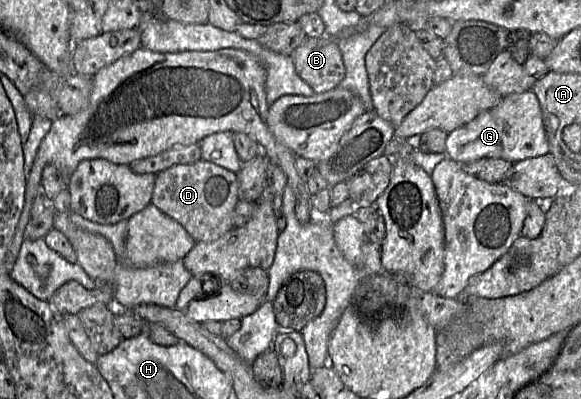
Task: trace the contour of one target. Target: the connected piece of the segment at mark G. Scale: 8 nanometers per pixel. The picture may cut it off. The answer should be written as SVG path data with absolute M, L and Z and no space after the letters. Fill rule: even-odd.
M533 92L508 94L491 109L481 112L468 124L448 133L446 156L460 164L483 158L497 158L516 163L549 153L540 103Z

